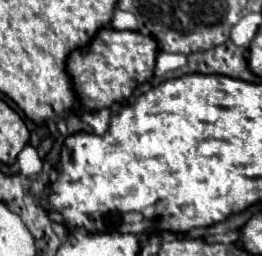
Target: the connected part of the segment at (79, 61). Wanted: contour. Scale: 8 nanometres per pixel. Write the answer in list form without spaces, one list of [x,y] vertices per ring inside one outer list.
[[[101,27],[87,47],[71,51],[67,57],[67,73],[73,83],[73,91],[81,105],[89,111],[111,107],[113,103],[125,103],[133,89],[153,77],[157,57],[157,41],[139,31],[117,31],[113,27]]]

